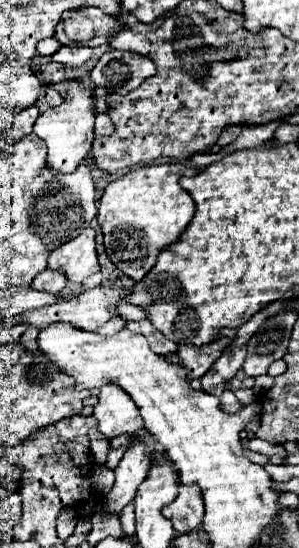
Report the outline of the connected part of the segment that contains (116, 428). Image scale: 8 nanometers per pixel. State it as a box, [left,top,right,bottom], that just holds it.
[93,382,143,440]

